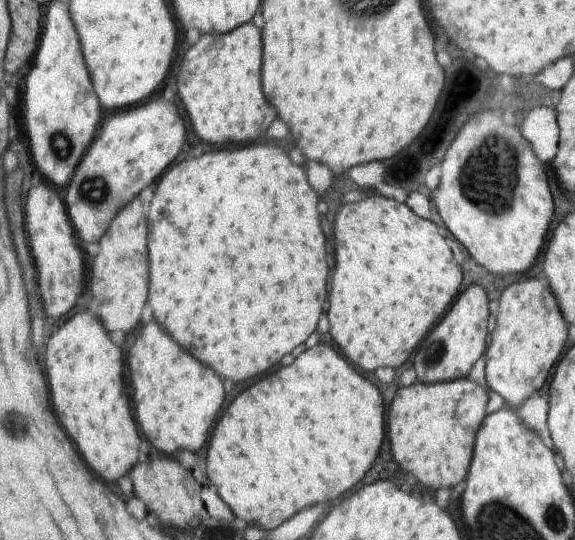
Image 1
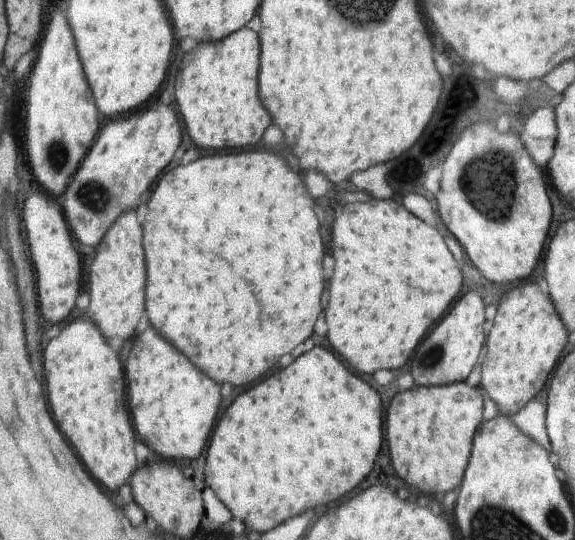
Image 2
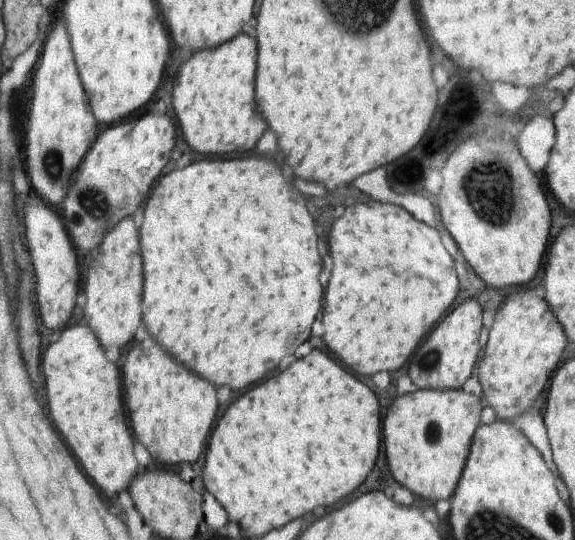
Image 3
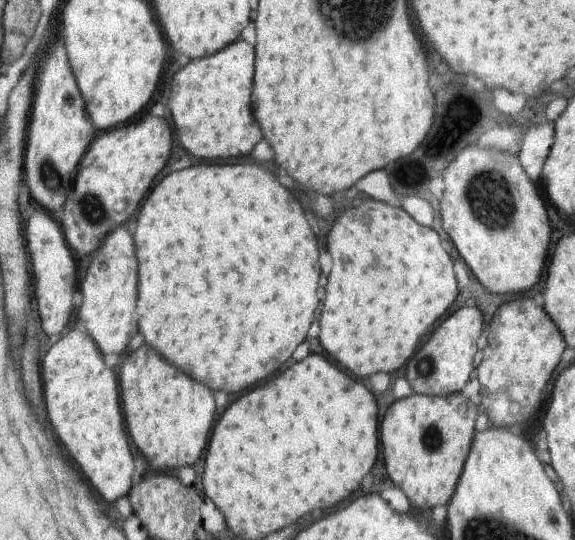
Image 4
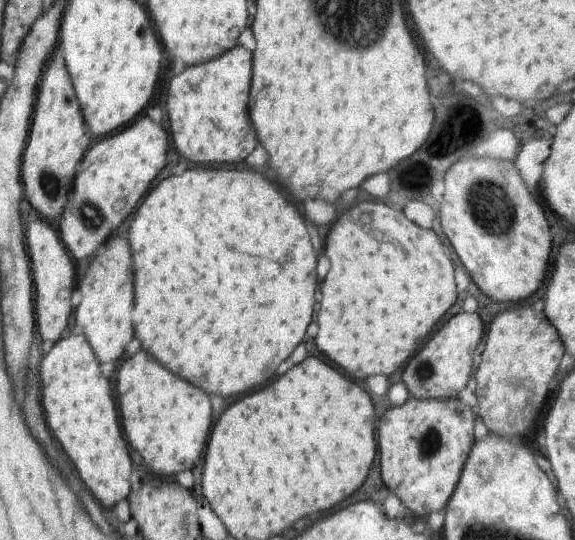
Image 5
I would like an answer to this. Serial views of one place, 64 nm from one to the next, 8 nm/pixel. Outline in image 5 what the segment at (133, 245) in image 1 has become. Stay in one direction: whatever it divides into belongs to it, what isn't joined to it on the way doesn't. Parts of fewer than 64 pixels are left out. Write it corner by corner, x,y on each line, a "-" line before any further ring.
115,235
105,242
102,249
96,252
94,262
90,264
88,274
82,278
78,290
82,300
76,309
75,324
84,328
83,335
88,338
88,344
100,364
116,362
124,356
134,338
134,268
128,239

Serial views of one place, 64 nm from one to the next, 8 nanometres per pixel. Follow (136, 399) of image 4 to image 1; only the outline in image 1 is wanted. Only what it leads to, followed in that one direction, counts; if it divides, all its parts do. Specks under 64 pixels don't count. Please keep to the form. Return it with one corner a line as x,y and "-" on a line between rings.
154,320
144,324
140,328
140,334
136,335
134,344
129,346
128,366
130,366
130,378
134,386
134,404
136,404
136,418
140,424
140,430
150,441
152,448
156,448
170,456
189,450
194,454
202,455
206,449
208,430
214,424
218,416
220,406
224,404
224,386
222,378
204,366
200,360
190,356
182,346
178,346

